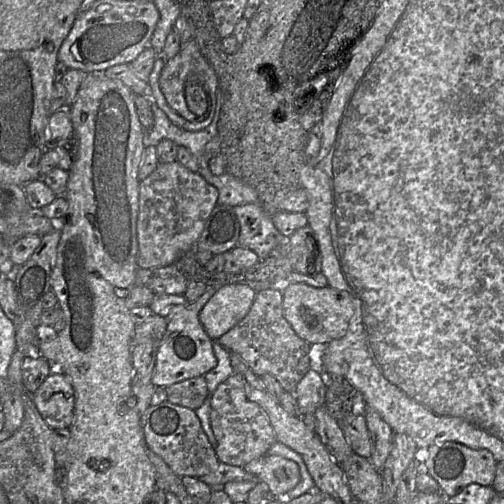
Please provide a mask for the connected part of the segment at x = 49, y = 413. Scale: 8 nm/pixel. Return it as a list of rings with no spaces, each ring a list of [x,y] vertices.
[[[54,370],[32,395],[35,408],[52,429],[69,428],[75,412],[75,392],[68,377]]]

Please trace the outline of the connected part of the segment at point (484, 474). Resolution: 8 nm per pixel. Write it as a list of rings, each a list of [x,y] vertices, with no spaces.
[[[444,442],[420,449],[420,452],[423,470],[438,482],[446,497],[457,495],[472,483],[489,487],[493,485],[498,462],[486,449],[473,449],[456,442]]]

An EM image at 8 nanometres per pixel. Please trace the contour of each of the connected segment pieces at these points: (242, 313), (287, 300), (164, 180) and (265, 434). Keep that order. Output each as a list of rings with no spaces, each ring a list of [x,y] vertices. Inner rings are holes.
[[[242,283],[219,287],[199,312],[198,318],[207,335],[217,339],[240,322],[249,312],[256,291]]]
[[[285,283],[282,286],[282,311],[286,321],[304,341],[312,344],[328,344],[342,338],[354,315],[352,295],[345,290],[337,290],[328,285],[316,288],[305,283]]]
[[[178,161],[158,164],[156,169],[139,183],[139,209],[136,222],[138,254],[137,264],[142,270],[173,265],[184,253],[196,250],[204,225],[217,205],[218,190],[198,172],[193,172]]]
[[[234,372],[209,395],[210,426],[216,439],[216,456],[221,463],[243,467],[269,451],[276,442],[273,428],[262,408],[246,395],[244,379]]]

